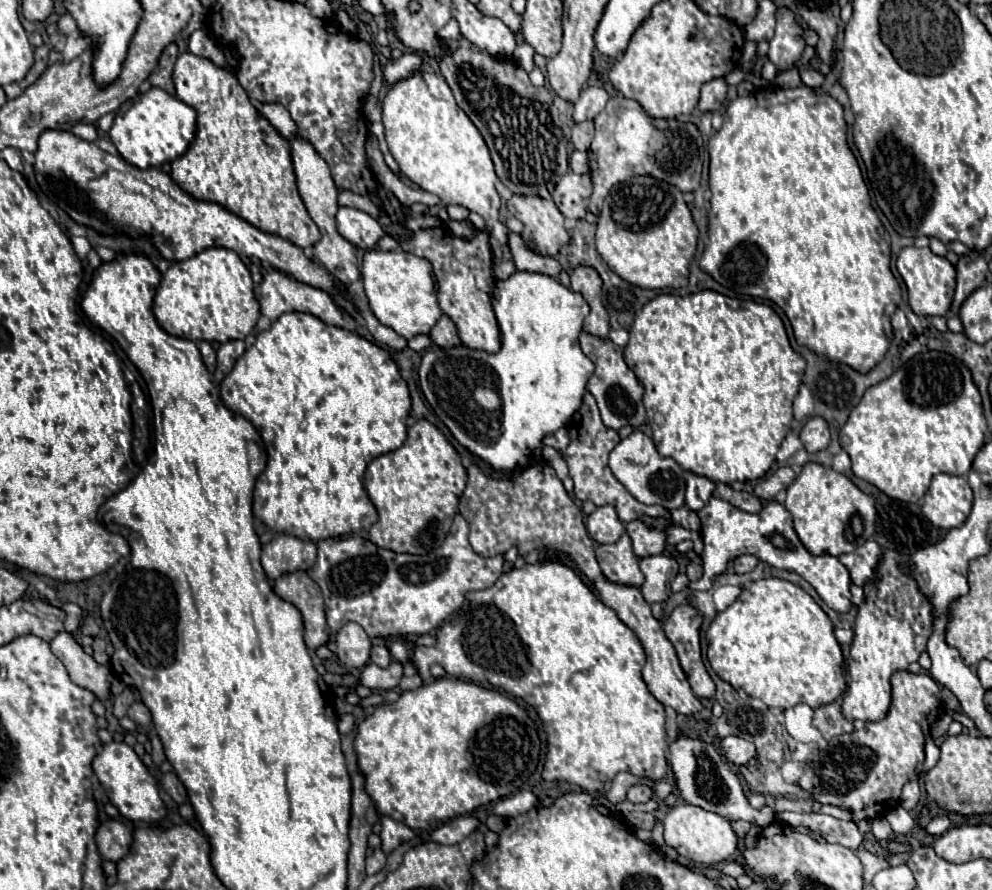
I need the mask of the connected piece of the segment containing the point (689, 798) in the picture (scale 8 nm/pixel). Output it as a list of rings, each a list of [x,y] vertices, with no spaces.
[[[678,735],[674,739],[674,743],[670,745],[670,765],[672,765],[672,773],[674,773],[674,787],[686,803],[702,807],[712,813],[718,813],[718,815],[726,817],[728,821],[744,819],[758,827],[766,827],[774,821],[776,813],[770,805],[756,809],[748,803],[744,789],[740,785],[740,779],[730,771],[728,763],[720,757],[720,753],[716,751],[716,747],[712,743],[706,743],[698,737]]]

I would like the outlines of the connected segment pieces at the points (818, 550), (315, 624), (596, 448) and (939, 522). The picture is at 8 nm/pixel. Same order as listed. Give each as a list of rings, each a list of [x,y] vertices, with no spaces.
[[[806,463],[796,481],[786,489],[786,509],[794,519],[794,531],[812,555],[850,553],[874,535],[876,507],[874,499],[862,493],[846,475],[818,465]]]
[[[296,571],[282,575],[274,581],[274,593],[298,607],[304,617],[306,645],[316,651],[320,645],[328,643],[328,625],[324,615],[324,599],[320,587],[306,575],[306,571]]]
[[[590,393],[584,395],[582,407],[576,411],[572,421],[566,425],[568,435],[570,435],[570,445],[566,449],[566,463],[570,469],[570,477],[574,481],[574,495],[580,501],[592,501],[596,507],[600,505],[614,505],[618,519],[622,523],[634,521],[640,515],[650,515],[650,517],[668,517],[668,511],[662,505],[644,505],[638,499],[630,495],[630,491],[614,477],[614,473],[608,467],[608,455],[620,441],[618,433],[614,429],[608,429],[598,413],[596,401]]]
[[[934,475],[922,503],[924,517],[936,529],[960,527],[972,509],[972,489],[966,477]]]

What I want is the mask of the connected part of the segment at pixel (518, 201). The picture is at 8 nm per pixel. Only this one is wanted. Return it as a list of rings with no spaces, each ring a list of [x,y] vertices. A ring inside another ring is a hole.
[[[512,195],[508,199],[508,211],[514,211],[514,217],[524,223],[522,239],[540,255],[554,257],[560,247],[570,241],[570,235],[564,229],[564,215],[552,199]]]

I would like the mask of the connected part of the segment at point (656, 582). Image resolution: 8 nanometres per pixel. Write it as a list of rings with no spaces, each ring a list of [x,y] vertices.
[[[652,555],[640,559],[640,569],[644,573],[642,595],[648,603],[664,603],[670,597],[670,583],[678,575],[678,563],[668,555]]]

